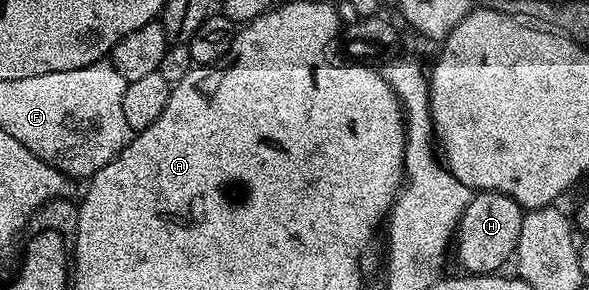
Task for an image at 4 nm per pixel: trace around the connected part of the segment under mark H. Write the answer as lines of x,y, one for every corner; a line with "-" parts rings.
475,192
465,214
461,214
457,229
459,264
467,274
495,274
503,263
515,255
525,209
513,198
500,192

